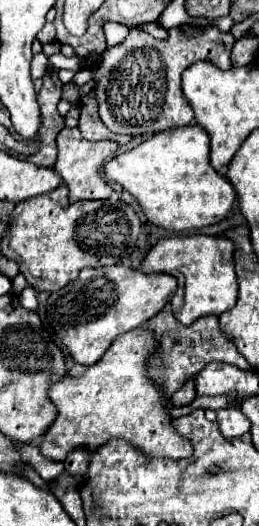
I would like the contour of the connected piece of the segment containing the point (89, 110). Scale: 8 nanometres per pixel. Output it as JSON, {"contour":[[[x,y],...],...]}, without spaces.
{"contour":[[[92,93],[86,95],[82,101],[80,101],[80,123],[78,123],[78,129],[82,133],[84,139],[88,141],[102,141],[102,139],[108,139],[108,141],[116,141],[118,145],[126,145],[130,141],[128,135],[114,135],[112,131],[108,131],[98,113],[96,113],[96,101],[92,101]]]}

